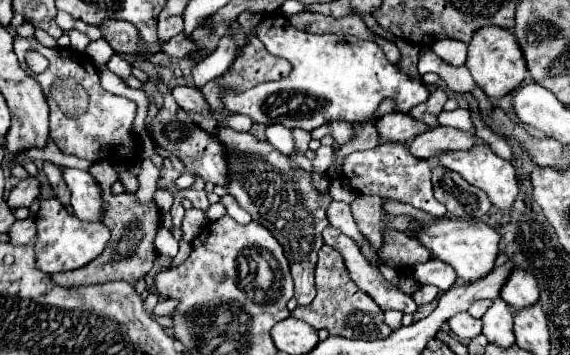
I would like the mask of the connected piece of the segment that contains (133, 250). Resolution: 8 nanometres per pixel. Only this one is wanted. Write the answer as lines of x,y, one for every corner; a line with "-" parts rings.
109,160
95,162
89,168
89,172
103,188
105,212
103,212
101,220
111,230
111,240
105,246
105,252
101,252
101,256
97,256
97,260
91,260
89,264
85,264
85,268
77,268
73,272
61,272
57,276
51,276
51,280
63,288
87,286
87,284
105,284
105,282
113,282
113,280
125,280
125,282
135,284
141,276
145,276
151,270
153,260
155,260
153,238
155,238
155,232
159,226
159,210
157,210
155,202
139,204
135,200
135,196
127,194
127,192
113,196
111,184
117,182
117,170
111,166

